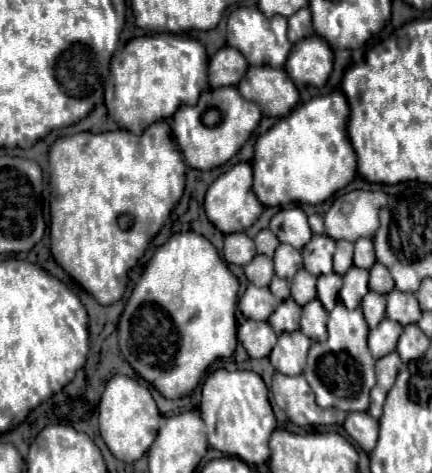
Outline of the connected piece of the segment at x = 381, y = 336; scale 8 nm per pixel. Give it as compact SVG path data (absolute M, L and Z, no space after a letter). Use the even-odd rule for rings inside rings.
M389 318L381 320L381 324L375 330L369 332L369 350L371 350L373 358L377 360L377 358L393 352L395 346L397 346L397 340L401 336L401 332L403 332L401 324L393 322Z

